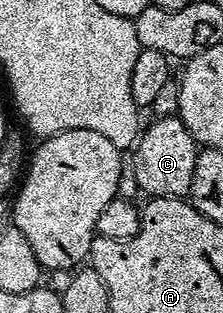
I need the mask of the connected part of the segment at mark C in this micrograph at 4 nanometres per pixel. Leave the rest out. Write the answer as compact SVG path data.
M178 116L155 118L152 126L142 131L134 147L135 182L152 198L181 198L190 195L193 164L199 150L197 143Z

